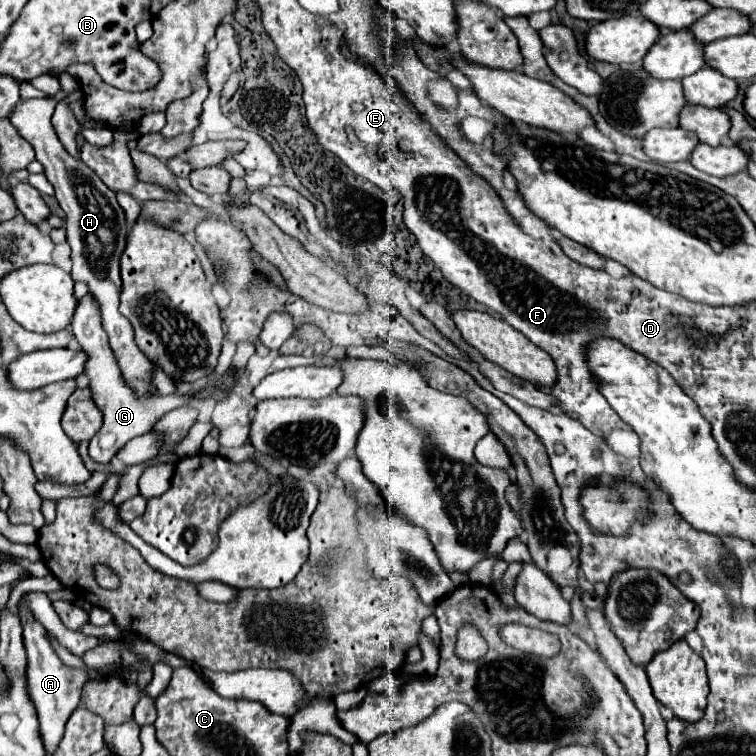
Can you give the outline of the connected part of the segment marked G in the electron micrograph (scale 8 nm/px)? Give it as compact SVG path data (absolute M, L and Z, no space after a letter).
M90 294L84 296L76 308L76 314L72 318L72 332L78 340L78 344L82 346L82 350L88 354L88 366L86 366L84 374L90 378L90 388L94 392L94 400L104 414L104 426L90 440L90 448L88 448L88 454L94 462L108 464L112 460L112 456L126 442L150 432L152 426L156 424L156 418L160 418L160 414L166 414L168 410L174 410L176 406L190 404L188 398L184 398L180 394L160 396L160 398L158 398L158 394L156 394L156 398L136 398L136 394L132 394L132 390L128 390L128 386L124 386L124 378L120 378L120 370L116 370L116 360L112 358L112 350L108 346L108 336L100 324L98 306Z

